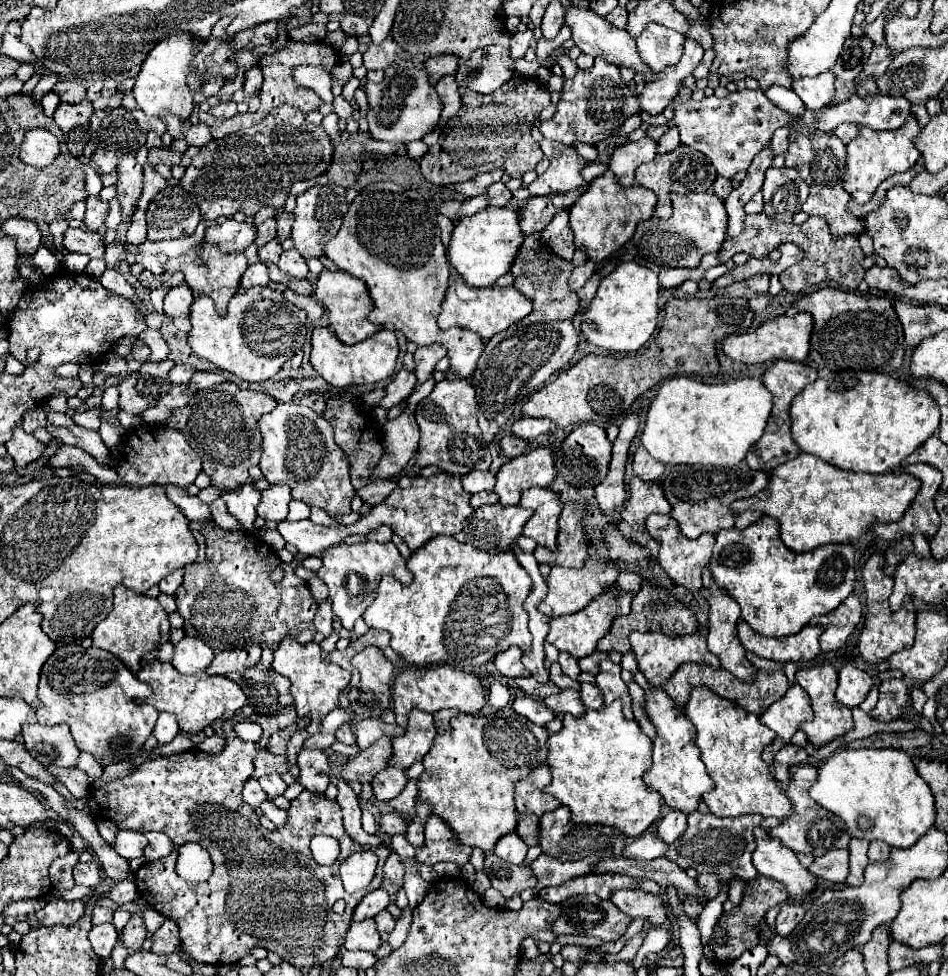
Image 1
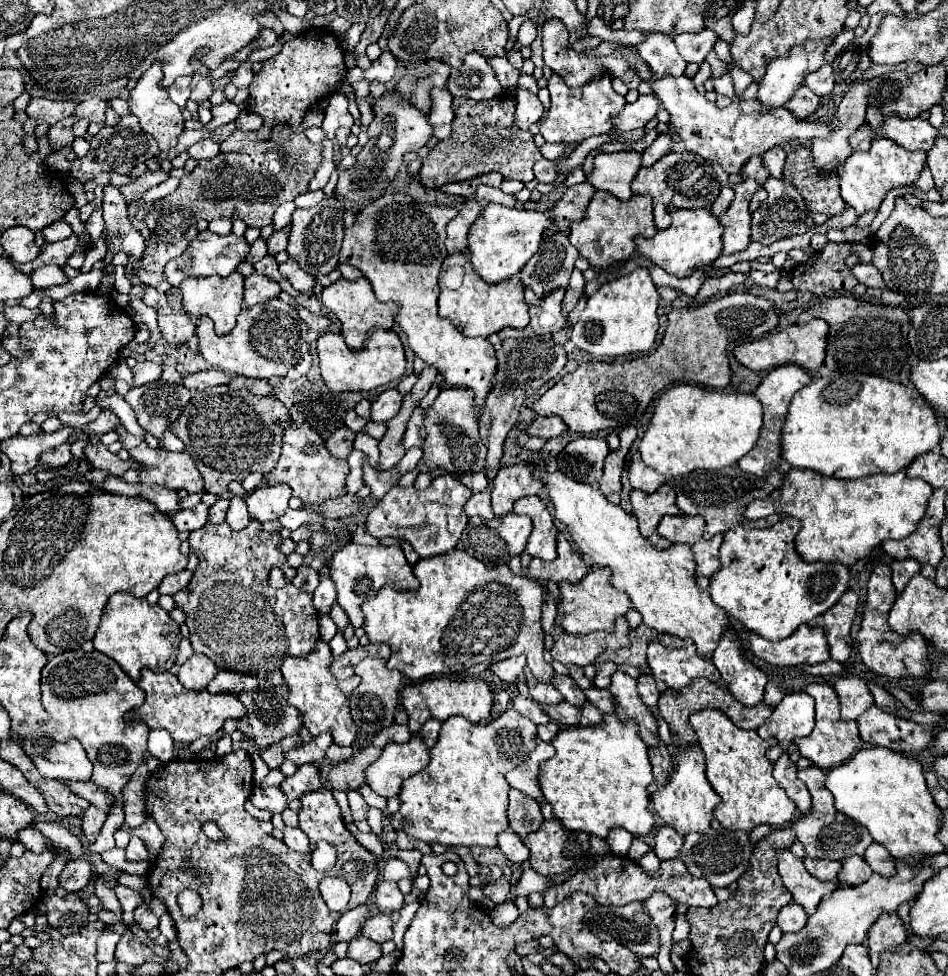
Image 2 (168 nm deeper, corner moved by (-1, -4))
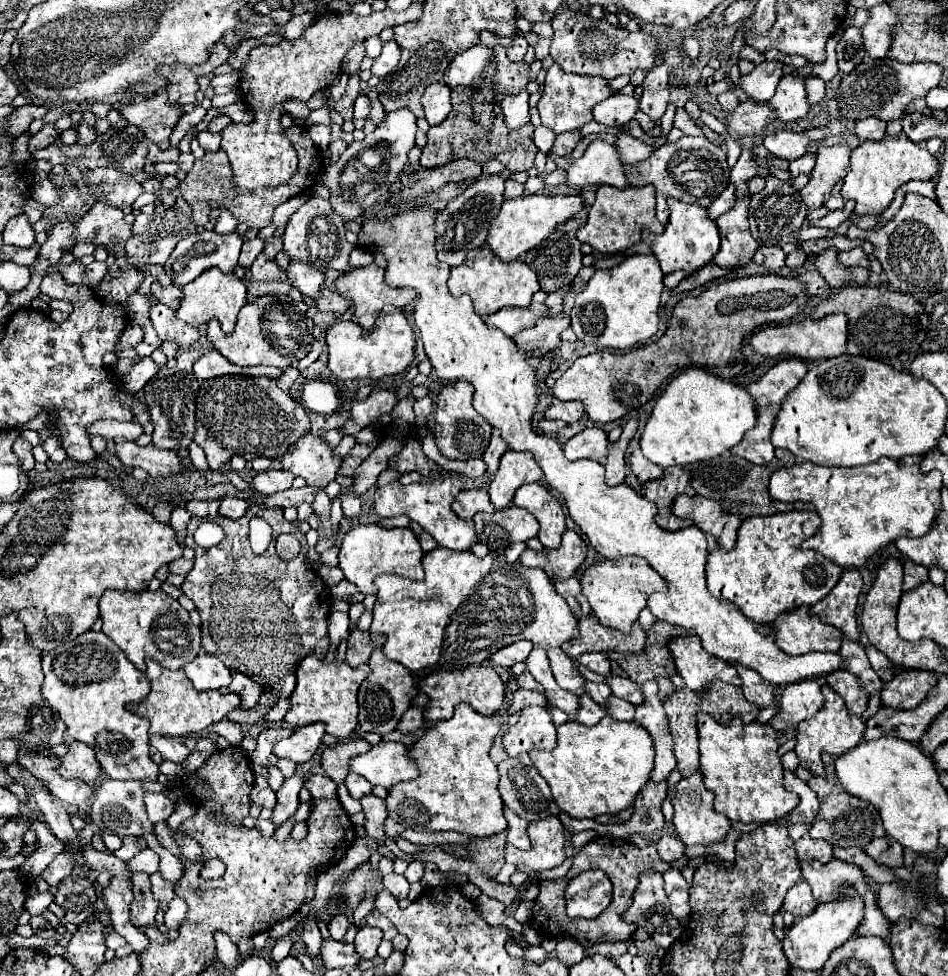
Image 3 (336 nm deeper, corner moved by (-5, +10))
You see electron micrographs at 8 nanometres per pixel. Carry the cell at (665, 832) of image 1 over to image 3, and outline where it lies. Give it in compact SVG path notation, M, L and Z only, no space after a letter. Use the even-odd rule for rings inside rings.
M664 833L656 845L656 851L664 863L678 861L682 857L684 849L686 849L686 845L676 835L670 835L670 833Z

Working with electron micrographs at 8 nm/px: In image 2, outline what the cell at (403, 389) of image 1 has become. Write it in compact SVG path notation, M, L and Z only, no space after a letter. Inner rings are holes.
M386 389L386 391L382 391L376 397L376 401L372 403L372 417L370 419L378 421L378 423L390 421L400 411L402 399L404 399L404 395L398 389Z

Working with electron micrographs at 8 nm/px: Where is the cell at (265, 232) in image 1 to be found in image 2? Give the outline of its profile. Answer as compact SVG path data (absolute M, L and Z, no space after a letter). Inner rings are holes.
M258 237L258 239L252 243L252 247L250 247L250 253L246 255L246 261L248 261L248 263L256 263L256 261L260 261L260 259L262 259L262 257L266 257L266 255L268 255L266 239Z

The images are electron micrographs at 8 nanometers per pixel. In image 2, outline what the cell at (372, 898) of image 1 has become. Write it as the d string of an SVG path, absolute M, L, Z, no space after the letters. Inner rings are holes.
M370 903L346 911L346 913L340 917L340 921L336 923L336 941L350 941L350 939L354 939L354 937L360 933L362 923L364 923L370 915L372 915L372 905L370 905Z

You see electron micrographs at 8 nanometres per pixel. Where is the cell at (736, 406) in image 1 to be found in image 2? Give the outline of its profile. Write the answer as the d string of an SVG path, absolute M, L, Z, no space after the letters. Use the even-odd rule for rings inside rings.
M680 383L662 391L638 451L646 465L668 477L696 469L724 469L738 463L756 445L760 427L762 403L754 393L722 393Z

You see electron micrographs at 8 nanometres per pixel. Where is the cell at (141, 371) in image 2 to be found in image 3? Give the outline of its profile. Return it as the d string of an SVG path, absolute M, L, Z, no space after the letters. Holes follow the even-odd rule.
M144 357L140 363L136 363L130 373L126 375L126 381L124 381L124 389L130 391L130 393L138 393L154 375L158 373L158 365L150 359L150 357Z

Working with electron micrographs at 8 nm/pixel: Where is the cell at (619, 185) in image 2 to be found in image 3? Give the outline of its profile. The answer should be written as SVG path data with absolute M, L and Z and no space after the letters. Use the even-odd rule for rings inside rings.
M594 139L586 153L564 169L568 185L590 187L590 185L612 185L618 189L626 187L626 175L620 163L620 153L614 145L602 139Z

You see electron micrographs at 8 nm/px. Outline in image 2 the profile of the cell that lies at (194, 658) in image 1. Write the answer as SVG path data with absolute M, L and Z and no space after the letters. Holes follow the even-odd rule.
M194 653L184 665L180 665L176 677L188 689L202 689L210 679L214 679L216 671L216 665L206 655Z

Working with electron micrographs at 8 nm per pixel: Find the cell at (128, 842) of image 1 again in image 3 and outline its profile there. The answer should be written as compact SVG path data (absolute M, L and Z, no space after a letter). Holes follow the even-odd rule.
M124 837L122 839L122 847L120 849L116 849L114 851L114 855L118 857L118 859L122 859L122 861L130 861L138 851L142 851L146 847L146 841L144 841L144 837Z

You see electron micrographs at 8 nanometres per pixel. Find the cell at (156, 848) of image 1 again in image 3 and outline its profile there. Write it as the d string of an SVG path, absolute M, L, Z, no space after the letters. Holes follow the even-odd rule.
M146 793L144 803L146 803L146 811L152 823L166 821L174 813L174 807L176 807L164 793Z

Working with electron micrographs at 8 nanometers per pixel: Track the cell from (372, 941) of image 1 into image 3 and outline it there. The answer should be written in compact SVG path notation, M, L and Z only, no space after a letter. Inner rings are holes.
M360 927L358 933L356 933L356 939L354 939L354 947L356 947L356 953L362 957L362 959L374 959L376 957L376 949L382 941L382 931L378 927Z

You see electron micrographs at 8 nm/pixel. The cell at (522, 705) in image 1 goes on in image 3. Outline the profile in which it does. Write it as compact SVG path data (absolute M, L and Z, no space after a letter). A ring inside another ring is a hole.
M526 669L522 675L518 675L518 679L516 679L516 683L518 683L518 687L524 687L524 689L532 689L532 691L538 691L538 693L542 693L544 689L538 685L538 681L530 675L530 671Z

